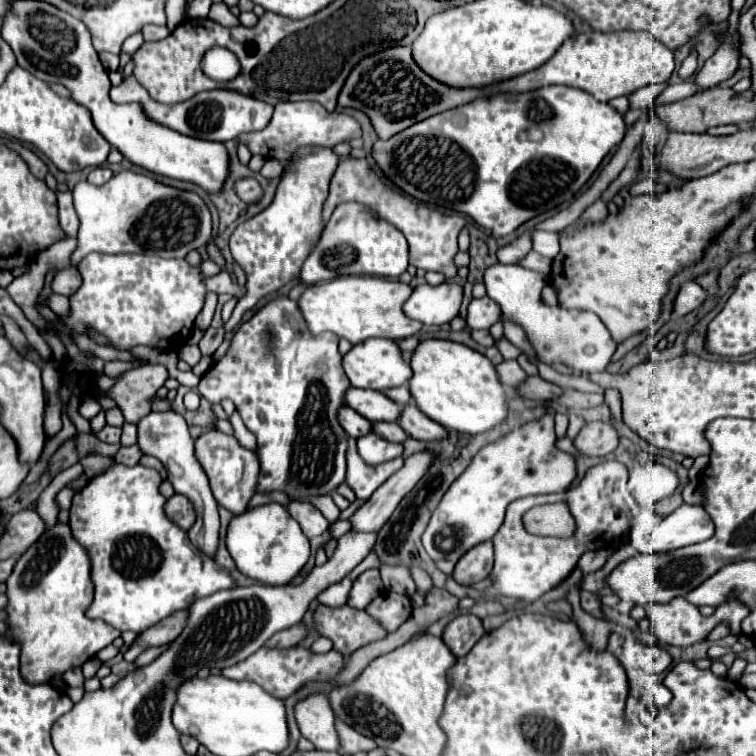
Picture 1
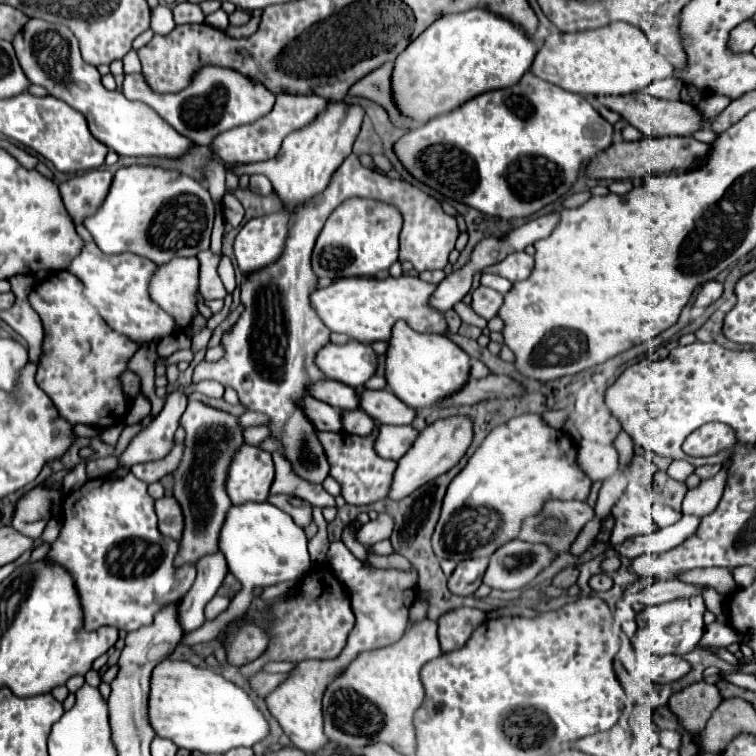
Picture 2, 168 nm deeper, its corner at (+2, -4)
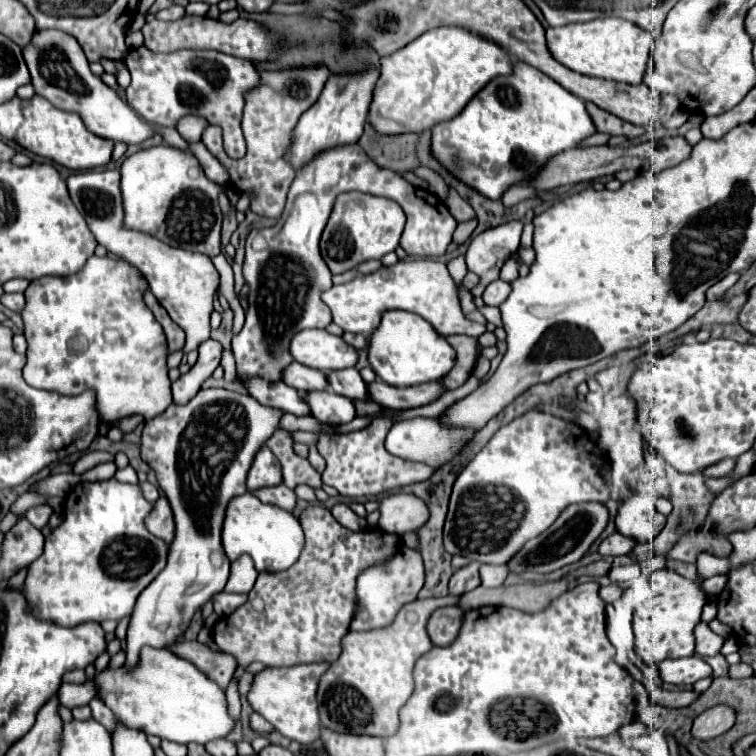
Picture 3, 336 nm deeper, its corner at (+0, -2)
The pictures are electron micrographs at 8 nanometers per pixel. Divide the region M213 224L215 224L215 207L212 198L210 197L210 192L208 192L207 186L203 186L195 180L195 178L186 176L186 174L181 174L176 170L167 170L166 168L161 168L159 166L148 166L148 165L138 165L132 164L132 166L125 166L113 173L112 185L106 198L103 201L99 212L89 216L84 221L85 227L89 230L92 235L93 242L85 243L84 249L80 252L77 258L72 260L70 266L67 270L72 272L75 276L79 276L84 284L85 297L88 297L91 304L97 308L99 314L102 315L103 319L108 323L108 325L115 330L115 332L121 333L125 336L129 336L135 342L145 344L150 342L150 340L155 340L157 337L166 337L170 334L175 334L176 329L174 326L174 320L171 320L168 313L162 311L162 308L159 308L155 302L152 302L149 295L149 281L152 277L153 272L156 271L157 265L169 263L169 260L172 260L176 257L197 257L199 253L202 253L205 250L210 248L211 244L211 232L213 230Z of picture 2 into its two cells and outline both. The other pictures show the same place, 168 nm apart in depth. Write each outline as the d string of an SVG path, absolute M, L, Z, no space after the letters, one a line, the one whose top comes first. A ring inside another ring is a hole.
M138 164L114 170L112 185L99 212L84 221L85 227L94 238L93 243L104 254L130 252L143 256L156 265L169 263L169 260L176 257L197 257L199 253L208 250L213 224L215 224L215 207L207 186L176 170Z
M85 243L84 249L72 260L67 270L79 276L84 284L85 297L97 308L108 325L135 342L145 344L157 337L175 334L174 320L162 311L149 295L149 281L157 265L130 252L104 254L95 243Z

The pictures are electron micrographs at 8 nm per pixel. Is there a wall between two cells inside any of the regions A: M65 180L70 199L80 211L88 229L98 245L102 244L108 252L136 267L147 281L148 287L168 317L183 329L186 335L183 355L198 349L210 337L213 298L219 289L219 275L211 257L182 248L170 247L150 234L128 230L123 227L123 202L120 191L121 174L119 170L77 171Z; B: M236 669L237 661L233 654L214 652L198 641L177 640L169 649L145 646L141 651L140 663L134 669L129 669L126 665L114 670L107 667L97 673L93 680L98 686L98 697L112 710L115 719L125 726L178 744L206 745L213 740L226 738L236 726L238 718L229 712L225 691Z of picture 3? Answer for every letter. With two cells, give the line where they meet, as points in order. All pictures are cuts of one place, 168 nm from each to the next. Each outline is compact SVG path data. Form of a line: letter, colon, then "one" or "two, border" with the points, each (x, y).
A: one
B: two, border (168, 649), (181, 658), (191, 661), (205, 675), (208, 675), (224, 689)

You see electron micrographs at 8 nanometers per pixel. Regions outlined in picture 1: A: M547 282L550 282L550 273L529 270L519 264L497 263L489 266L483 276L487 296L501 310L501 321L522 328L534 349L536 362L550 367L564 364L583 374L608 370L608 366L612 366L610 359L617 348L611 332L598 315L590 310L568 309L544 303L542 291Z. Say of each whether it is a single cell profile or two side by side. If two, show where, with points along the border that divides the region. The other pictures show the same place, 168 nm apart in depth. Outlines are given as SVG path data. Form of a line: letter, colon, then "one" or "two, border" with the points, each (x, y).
A: one

